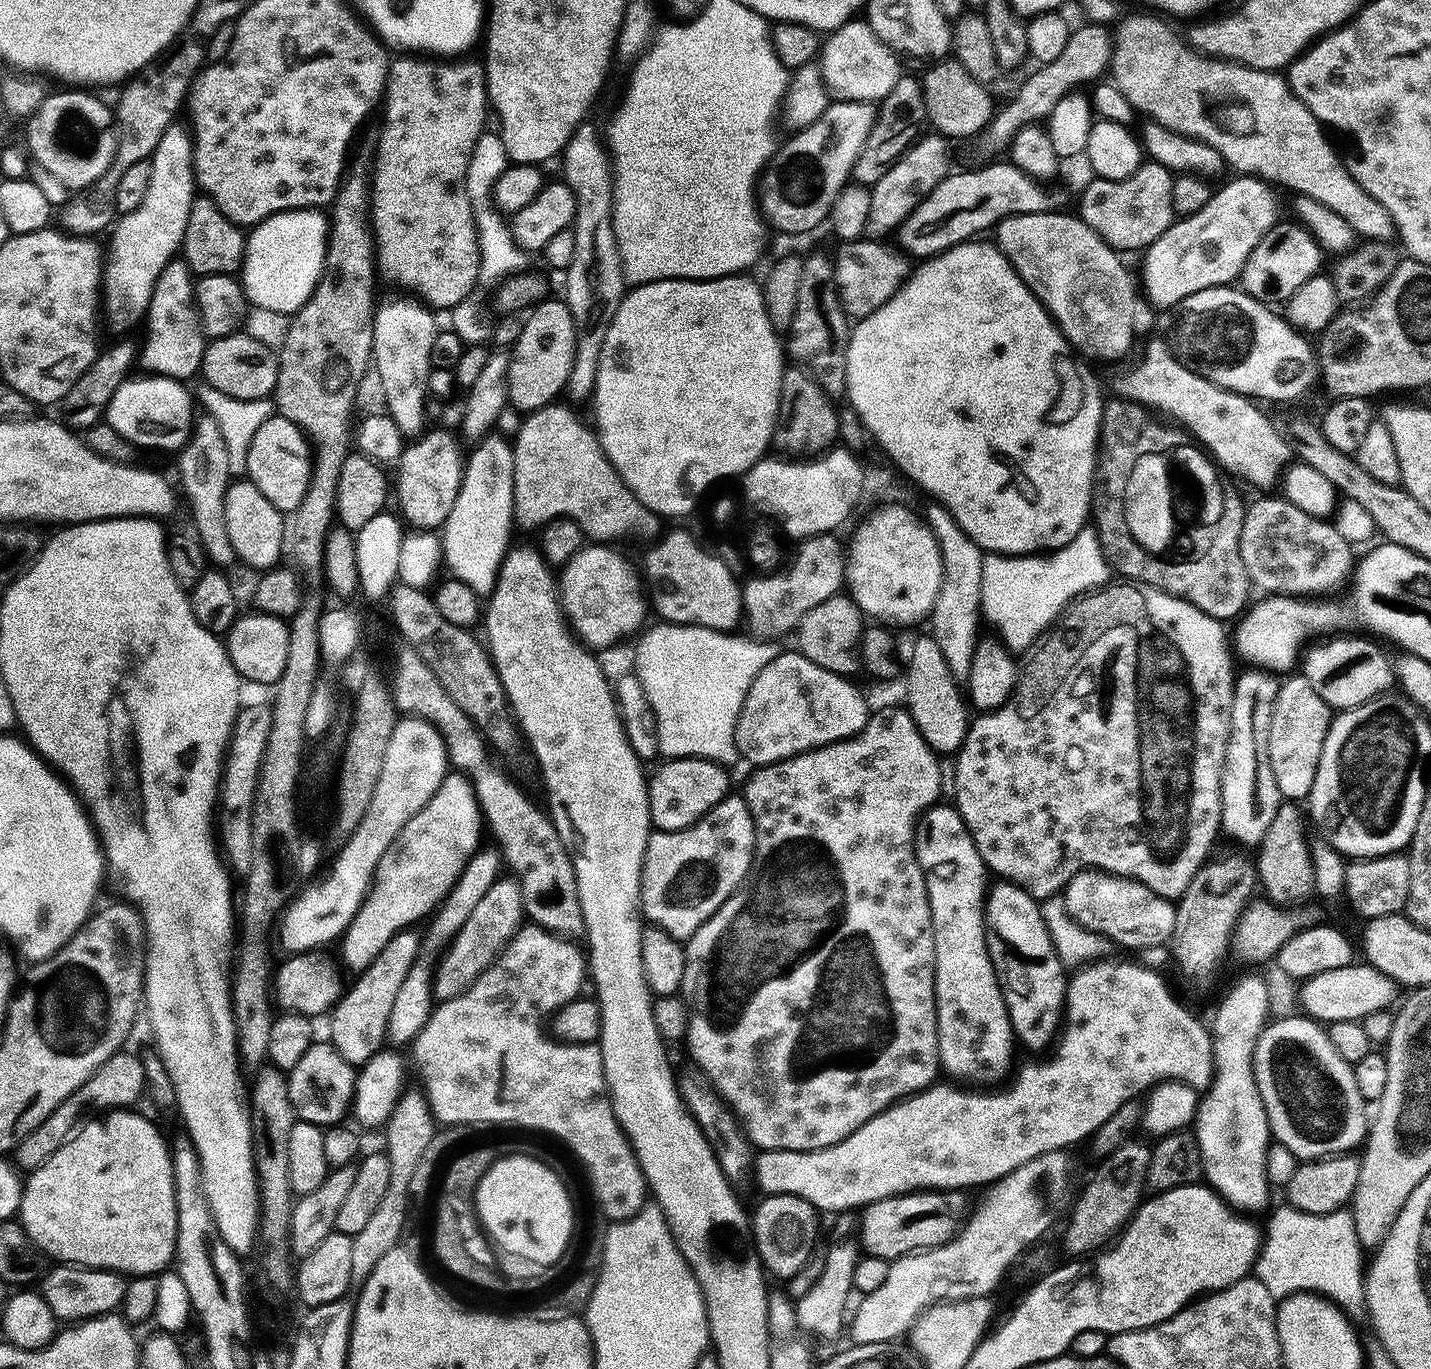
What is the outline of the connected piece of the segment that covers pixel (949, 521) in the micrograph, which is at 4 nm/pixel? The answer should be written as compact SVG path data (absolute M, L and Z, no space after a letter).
M935 502L929 505L926 523L938 542L944 567L942 590L938 594L938 602L930 617L930 625L932 624L930 636L938 642L938 646L942 646L946 666L950 666L956 681L967 682L974 662L976 645L981 635L979 634L980 624L982 625L980 598L982 596L982 566L986 554L972 541L970 534L966 534L966 530L958 526L950 510L946 510L941 504Z

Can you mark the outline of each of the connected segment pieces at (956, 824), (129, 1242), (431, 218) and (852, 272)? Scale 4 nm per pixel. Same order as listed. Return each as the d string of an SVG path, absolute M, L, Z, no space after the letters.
M939 804L921 816L916 827L915 852L926 878L934 922L940 1067L953 1076L949 1076L953 1081L969 1080L972 1086L988 1086L991 1080L1000 1080L1013 1071L1012 1055L1018 1049L988 949L984 911L990 873L965 820L951 805Z
M116 1110L105 1124L100 1120L85 1123L46 1166L27 1177L18 1220L45 1257L53 1256L64 1266L110 1270L129 1278L159 1277L167 1269L164 1267L175 1261L178 1206L170 1144L166 1136L164 1140L163 1134L138 1113Z
M400 58L393 59L388 74L388 87L386 89L386 108L388 113L384 116L384 129L378 137L378 147L375 151L375 167L371 173L371 227L375 237L375 263L378 265L378 272L392 284L401 284L409 288L409 293L415 294L423 303L433 309L453 310L459 304L467 301L472 295L480 281L480 242L479 230L476 228L475 212L468 197L467 171L470 170L471 158L474 157L474 150L478 142L489 127L488 112L490 116L490 101L488 98L488 85L486 83L486 68L483 63L472 58L460 58L455 62L445 62L440 58Z
M870 239L844 242L834 252L836 266L836 293L840 295L840 304L844 315L853 321L865 320L870 314L882 310L904 288L904 283L914 271L914 264L899 247Z

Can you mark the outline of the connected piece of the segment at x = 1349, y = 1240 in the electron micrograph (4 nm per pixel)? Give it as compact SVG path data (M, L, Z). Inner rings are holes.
M1283 1206L1272 1216L1268 1224L1268 1232L1263 1233L1260 1256L1256 1260L1254 1269L1255 1279L1270 1290L1270 1294L1277 1302L1287 1296L1296 1296L1300 1292L1310 1292L1313 1296L1323 1296L1325 1300L1336 1305L1349 1317L1363 1317L1366 1312L1364 1302L1364 1281L1366 1279L1366 1249L1358 1238L1358 1226L1351 1211L1335 1212L1319 1216L1306 1214L1297 1208Z

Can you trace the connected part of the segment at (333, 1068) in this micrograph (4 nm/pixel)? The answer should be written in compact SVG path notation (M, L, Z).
M320 1042L313 1043L310 1050L306 1050L306 1058L298 1062L298 1066L288 1076L288 1085L290 1086L290 1098L294 1102L294 1110L297 1117L305 1124L318 1124L321 1126L336 1126L341 1123L344 1115L351 1113L354 1108L356 1098L356 1082L358 1079L357 1069L338 1050L333 1048L331 1043Z

